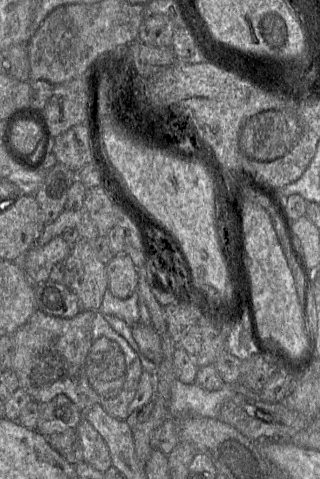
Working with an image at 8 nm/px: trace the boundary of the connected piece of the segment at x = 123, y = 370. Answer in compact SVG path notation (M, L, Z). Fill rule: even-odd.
M36 309L30 319L27 321L27 323L12 334L12 338L13 358L11 362L11 369L17 375L20 387L23 388L30 395L32 400L35 400L38 403L48 403L58 395L65 395L82 412L82 419L83 414L94 405L100 405L104 409L104 411L112 417L122 420L127 419L129 415L129 404L136 394L139 380L144 370L136 352L132 349L127 340L112 328L112 326L105 319L105 316L102 312L81 310L80 313L78 313L75 317L63 318L52 316L43 312L42 310Z

